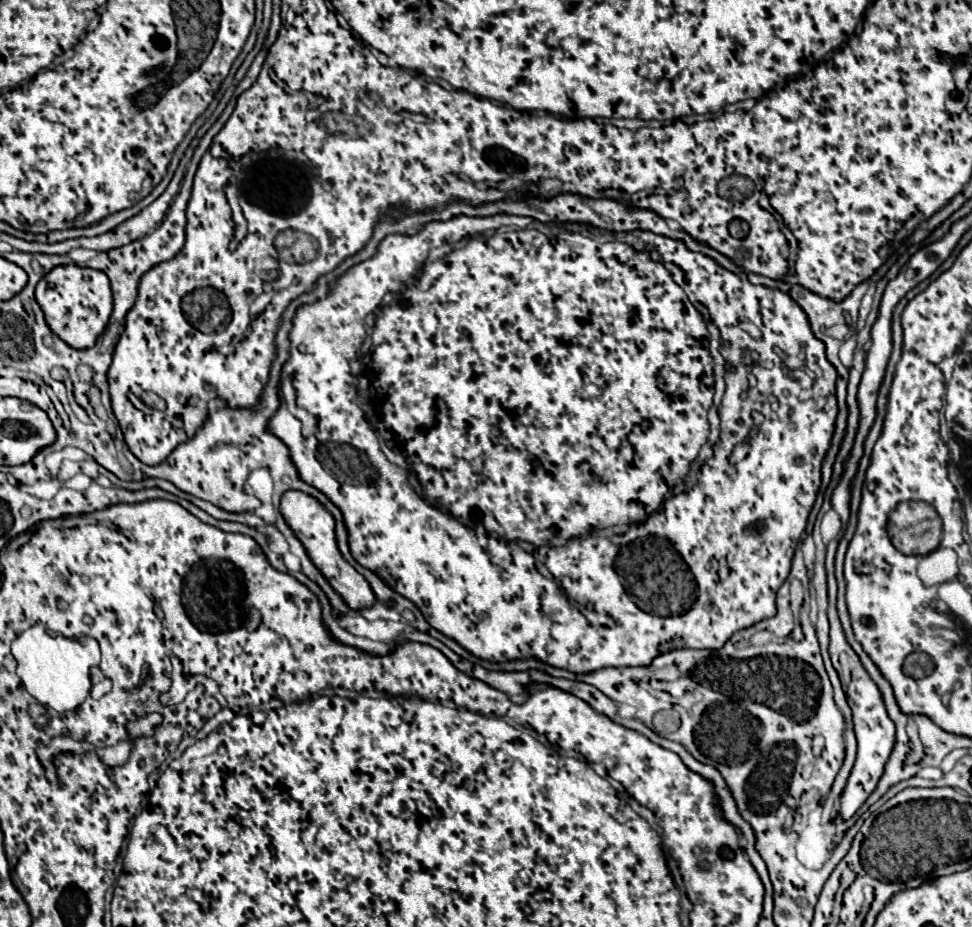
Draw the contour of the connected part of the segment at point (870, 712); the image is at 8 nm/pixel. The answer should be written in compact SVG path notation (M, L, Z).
M842 532L828 544L828 552L826 552L826 574L828 574L828 620L830 620L830 658L832 664L842 680L842 688L846 692L848 704L852 708L854 714L854 732L858 738L858 756L854 762L854 768L850 772L850 778L846 782L844 792L840 794L840 808L838 814L842 820L848 820L856 814L856 810L866 802L866 798L872 794L872 790L876 788L880 776L884 774L884 764L892 752L894 746L894 724L888 718L888 714L884 712L884 702L880 700L880 690L876 688L876 684L872 682L872 678L868 676L868 672L864 672L864 666L860 664L860 658L856 656L856 652L852 652L852 648L848 648L848 642L844 638L844 630L840 626L838 620L838 612L836 612L836 578L834 578L834 554L838 548Z

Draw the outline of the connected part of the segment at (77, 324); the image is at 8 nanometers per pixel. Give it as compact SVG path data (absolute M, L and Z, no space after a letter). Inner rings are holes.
M76 264L56 266L36 284L36 302L44 312L48 328L72 348L90 348L96 336L104 332L108 316L112 314L112 290L108 288L108 276L92 268L80 268Z

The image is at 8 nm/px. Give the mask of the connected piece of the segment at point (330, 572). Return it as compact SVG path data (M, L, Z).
M290 490L282 496L282 504L280 504L280 514L284 516L286 524L292 528L292 532L296 534L296 538L302 542L306 554L310 556L312 564L322 572L322 576L328 580L328 584L342 596L342 600L352 608L352 610L362 610L362 608L370 608L374 604L374 592L370 588L370 584L364 580L362 574L358 574L340 554L338 546L336 546L336 536L334 536L334 518L330 516L330 512L320 506L312 496L304 494L304 492L296 492Z

